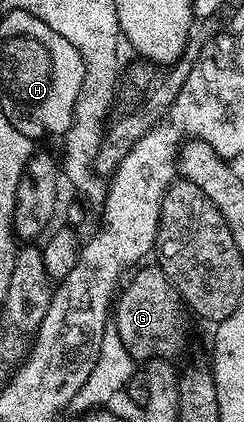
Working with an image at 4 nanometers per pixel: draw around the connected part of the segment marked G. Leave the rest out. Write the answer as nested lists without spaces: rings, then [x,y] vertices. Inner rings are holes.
[[[142,265],[136,271],[138,274],[130,280],[129,287],[125,291],[124,289],[120,291],[111,318],[115,323],[115,330],[117,326],[118,340],[125,345],[125,350],[131,357],[141,358],[140,360],[150,358],[173,360],[185,342],[185,330],[181,327],[183,299],[177,293],[176,286],[169,281],[169,277],[161,271],[160,265],[152,265]]]

